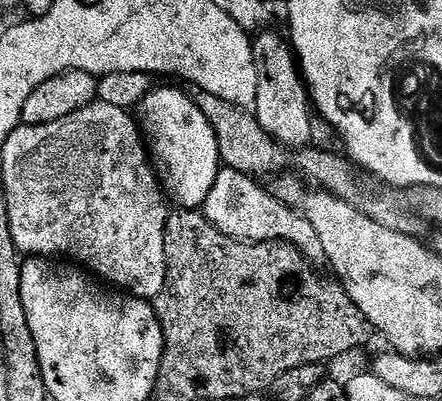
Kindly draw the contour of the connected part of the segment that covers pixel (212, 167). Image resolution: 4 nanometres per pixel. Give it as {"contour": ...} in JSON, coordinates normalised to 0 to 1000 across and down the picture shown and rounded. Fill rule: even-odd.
{"contour":[[[369,219],[362,229],[344,227],[319,262],[319,327],[333,362],[337,397],[351,421],[351,436],[360,441],[362,461],[382,491],[389,511],[414,524],[441,524],[466,509],[468,486],[486,464],[486,449],[500,426],[500,397],[495,392],[495,347],[473,304],[473,294],[459,282],[457,267],[443,262],[414,229],[396,219]]]}

